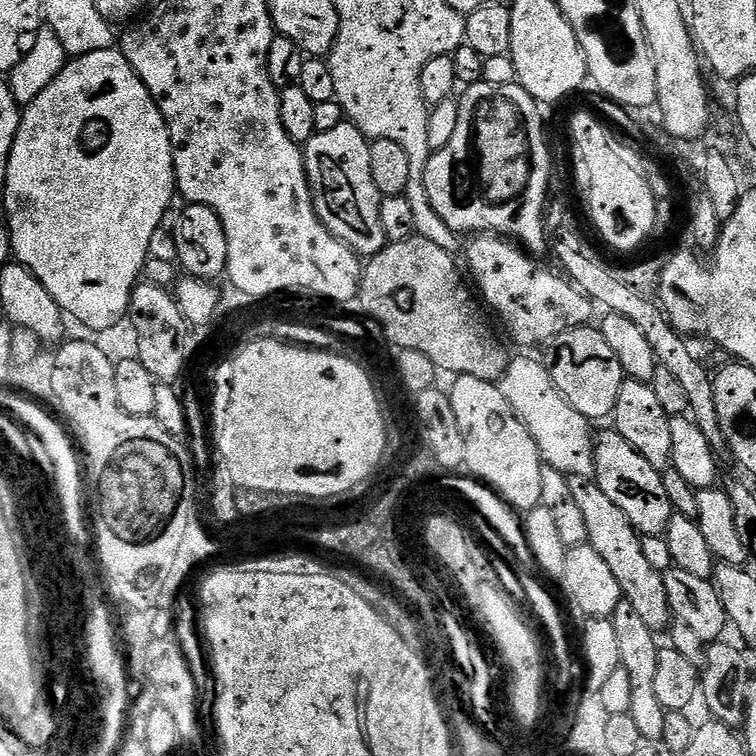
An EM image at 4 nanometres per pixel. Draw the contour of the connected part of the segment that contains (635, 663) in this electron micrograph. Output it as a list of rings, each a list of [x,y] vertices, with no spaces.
[[[621,602],[616,608],[615,614],[610,617],[614,630],[617,631],[618,650],[620,651],[620,663],[630,674],[630,686],[632,687],[632,701],[630,702],[630,710],[628,715],[634,718],[634,726],[638,726],[638,734],[641,741],[644,742],[660,742],[662,741],[662,722],[664,721],[665,710],[658,702],[658,697],[654,694],[654,666],[656,665],[656,654],[658,651],[658,643],[654,637],[653,629],[646,626],[646,622],[642,622],[642,618],[638,618],[638,614],[634,614],[634,606],[630,606],[626,602]]]

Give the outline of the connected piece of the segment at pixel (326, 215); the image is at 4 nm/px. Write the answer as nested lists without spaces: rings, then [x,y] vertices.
[[[351,122],[334,126],[334,130],[317,132],[302,148],[318,218],[361,258],[376,256],[389,243],[378,214],[382,197],[378,186],[374,186],[374,174],[370,174],[371,149],[369,137]]]

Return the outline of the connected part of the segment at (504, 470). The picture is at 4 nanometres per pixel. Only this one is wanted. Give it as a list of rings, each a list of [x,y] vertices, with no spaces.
[[[456,376],[453,381],[448,397],[454,406],[454,418],[458,418],[458,430],[462,430],[462,439],[466,441],[464,468],[472,471],[477,481],[491,488],[509,508],[517,513],[526,514],[532,508],[541,507],[542,461],[538,446],[528,427],[520,421],[510,402],[506,402],[506,398],[493,381],[473,376]]]

